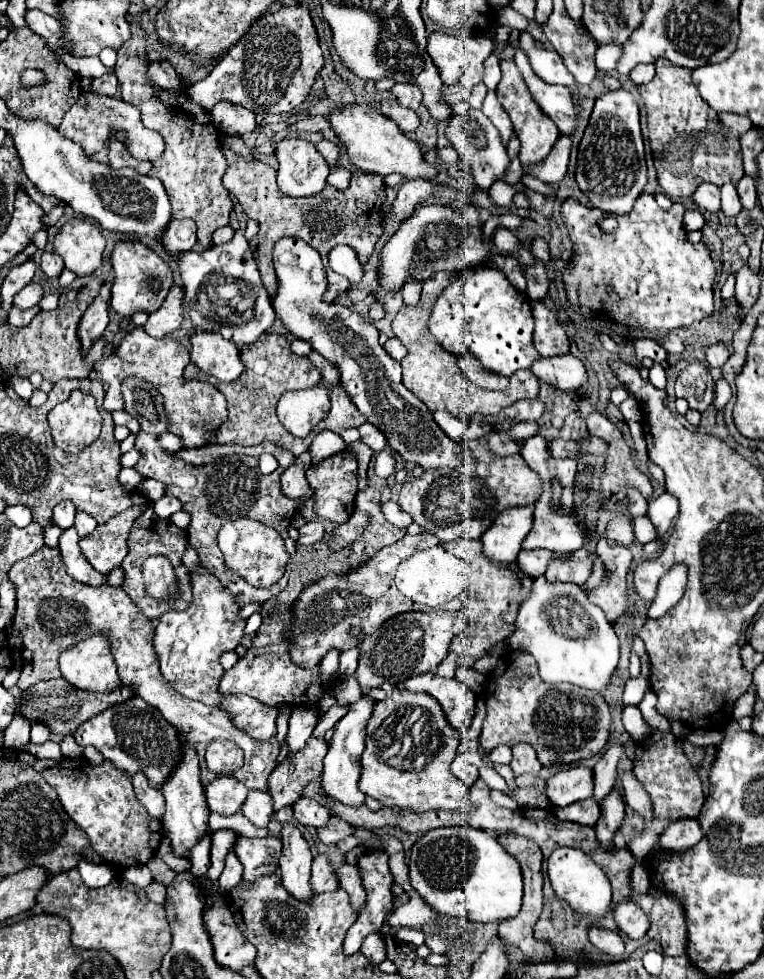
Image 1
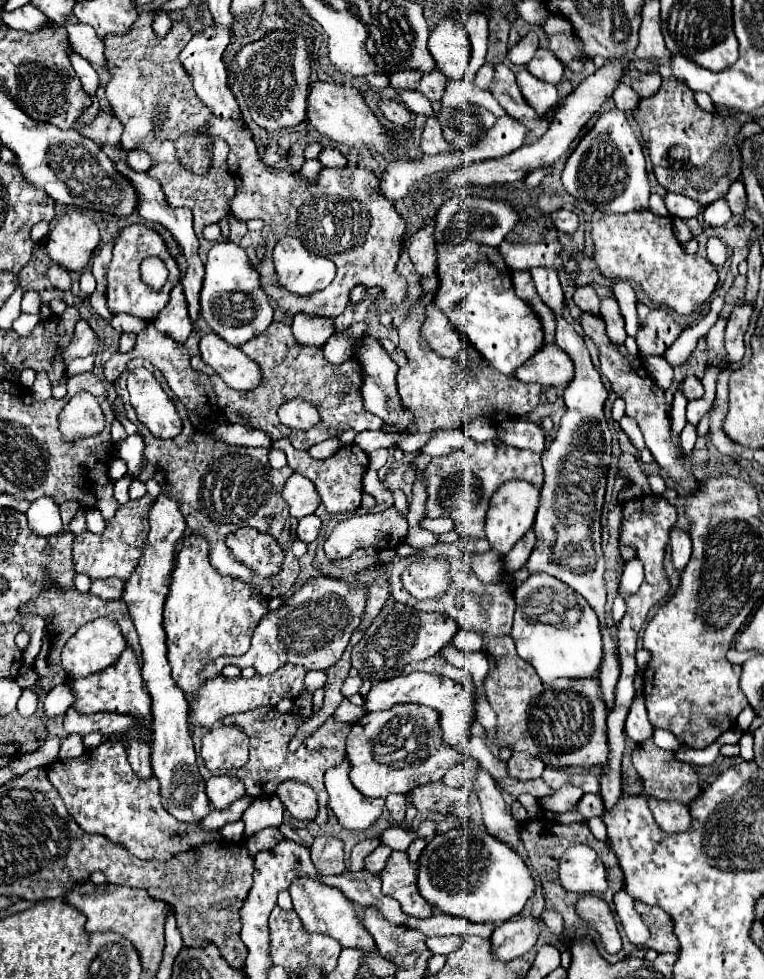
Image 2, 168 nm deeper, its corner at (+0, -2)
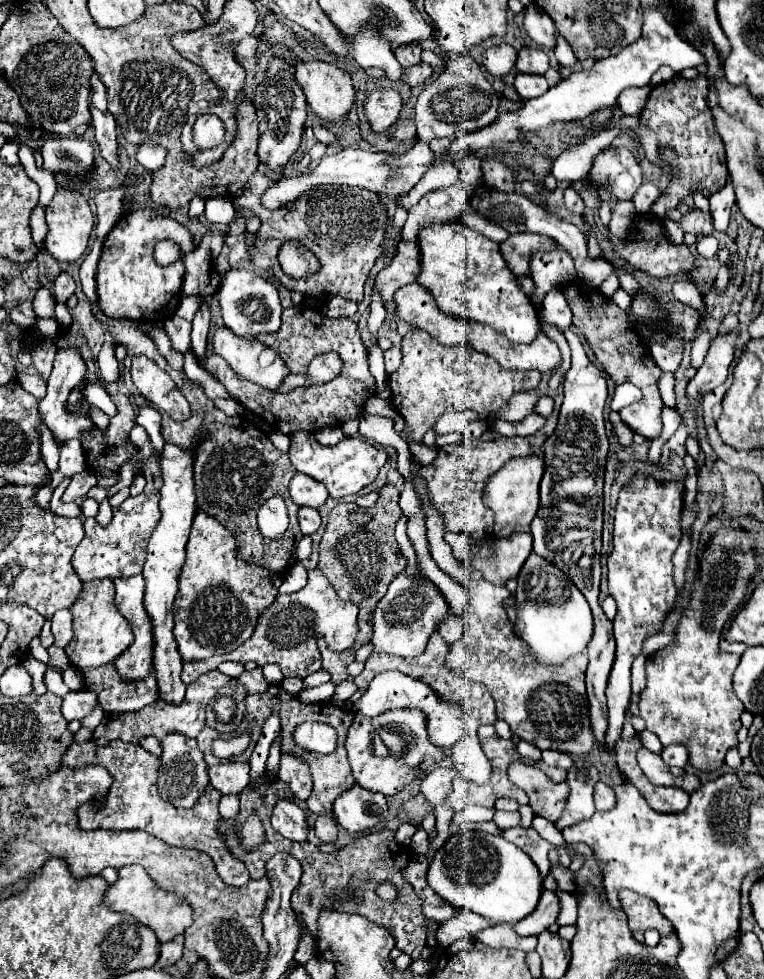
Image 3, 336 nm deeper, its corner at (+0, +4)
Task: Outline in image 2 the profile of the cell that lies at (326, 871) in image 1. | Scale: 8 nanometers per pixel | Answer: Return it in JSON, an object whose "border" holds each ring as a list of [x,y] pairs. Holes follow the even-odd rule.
{"border":[[[317,836],[311,844],[311,860],[321,876],[343,874],[343,842],[333,836]]]}

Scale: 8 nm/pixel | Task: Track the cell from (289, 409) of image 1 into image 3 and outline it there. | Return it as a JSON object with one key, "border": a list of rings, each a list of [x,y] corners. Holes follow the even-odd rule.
{"border":[[[401,240],[397,244],[397,256],[393,264],[387,266],[383,272],[379,272],[375,280],[383,296],[383,302],[389,302],[401,286],[415,282],[417,274],[419,274],[419,246],[417,242]]]}

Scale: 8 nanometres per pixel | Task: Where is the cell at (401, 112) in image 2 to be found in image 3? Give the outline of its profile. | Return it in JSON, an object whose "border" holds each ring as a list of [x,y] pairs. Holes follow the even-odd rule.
{"border":[[[373,90],[365,98],[365,116],[375,134],[385,132],[401,112],[401,96],[397,90]]]}

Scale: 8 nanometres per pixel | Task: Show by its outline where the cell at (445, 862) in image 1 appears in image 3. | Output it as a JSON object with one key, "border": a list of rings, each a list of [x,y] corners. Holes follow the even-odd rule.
{"border":[[[455,832],[437,852],[427,876],[431,888],[455,908],[469,908],[495,924],[515,926],[529,916],[543,892],[543,878],[535,862],[503,836],[485,832]]]}

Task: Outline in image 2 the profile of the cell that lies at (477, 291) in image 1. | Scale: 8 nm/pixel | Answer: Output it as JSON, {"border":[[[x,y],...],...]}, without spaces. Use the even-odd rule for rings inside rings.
{"border":[[[464,240],[459,246],[441,244],[437,248],[437,278],[439,288],[435,294],[435,306],[449,318],[451,326],[463,332],[463,336],[481,352],[481,356],[491,362],[491,366],[511,376],[519,366],[523,366],[541,346],[543,346],[543,332],[541,332],[541,320],[533,312],[533,308],[521,300],[515,294],[513,282],[511,282],[511,270],[499,258],[499,250],[491,250],[489,246],[475,246],[475,242]]]}

